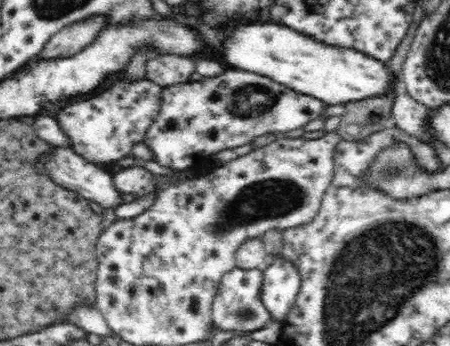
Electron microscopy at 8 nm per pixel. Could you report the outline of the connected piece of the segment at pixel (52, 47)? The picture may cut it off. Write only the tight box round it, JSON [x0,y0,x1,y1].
[31,16,105,61]

